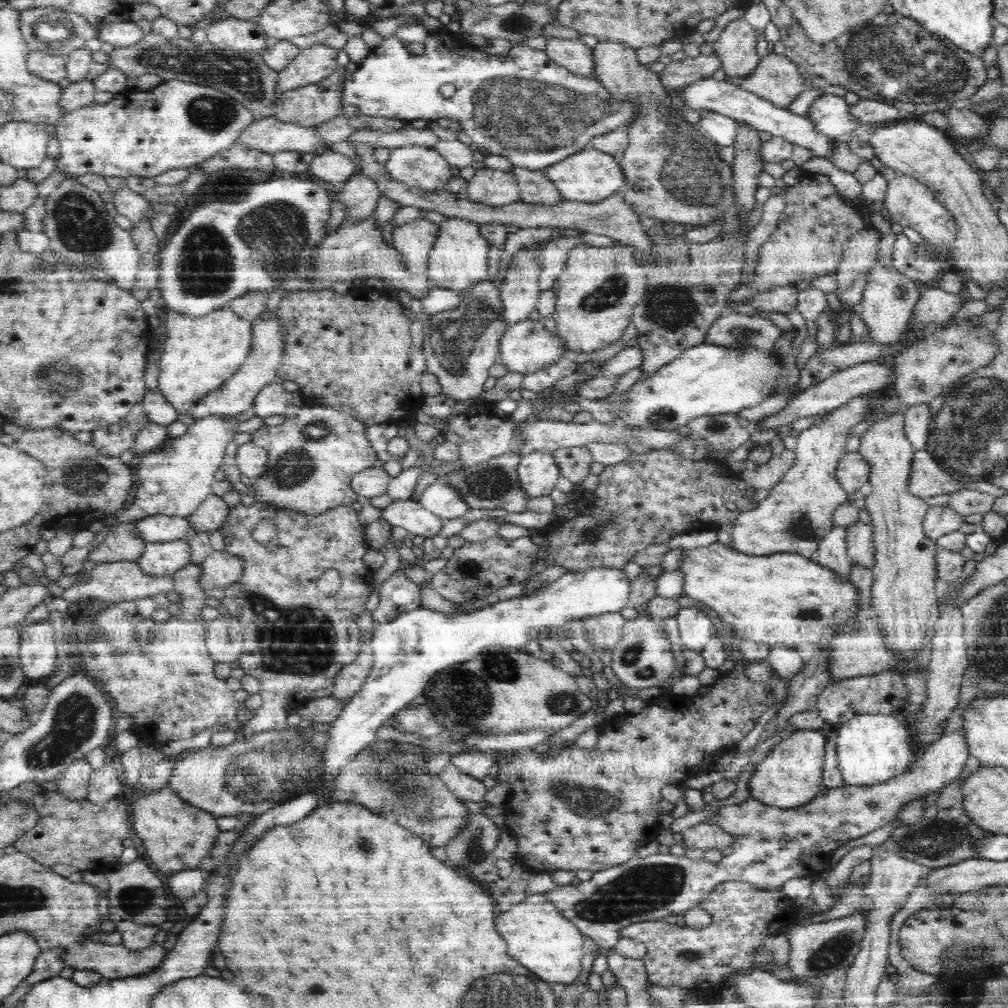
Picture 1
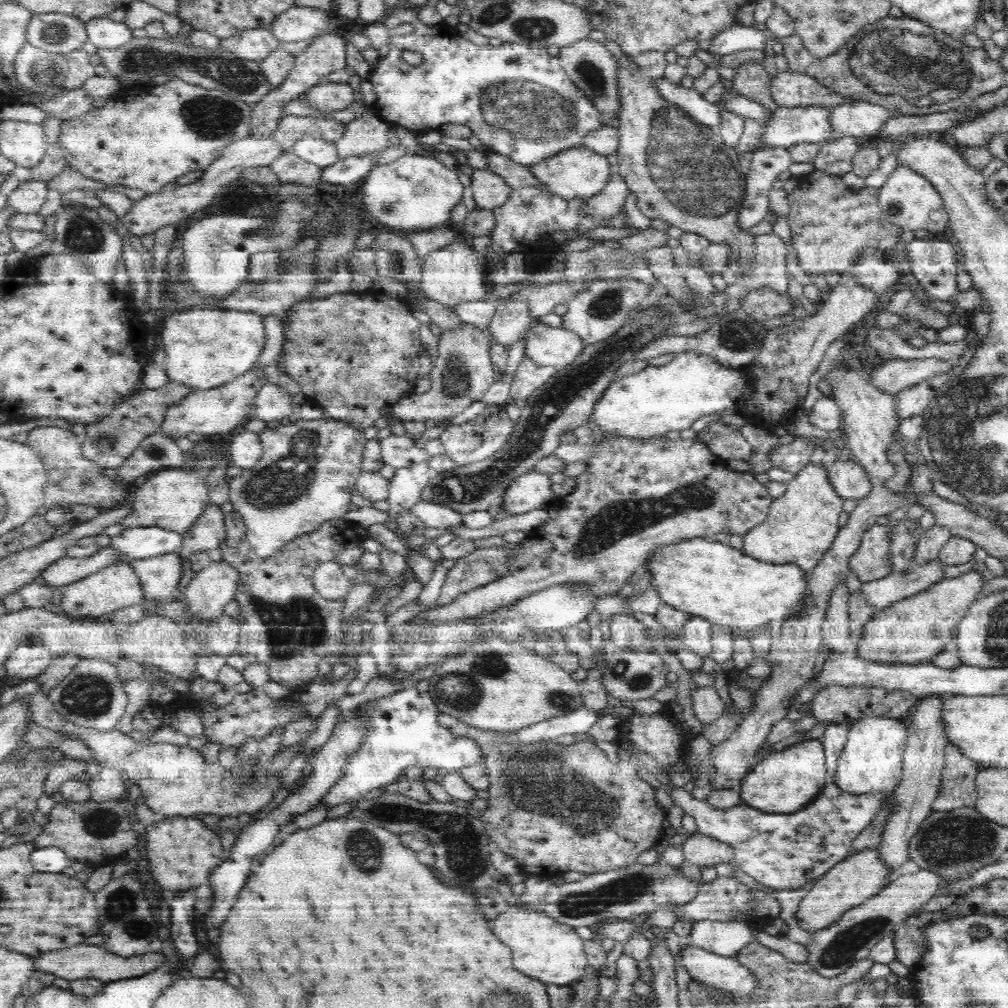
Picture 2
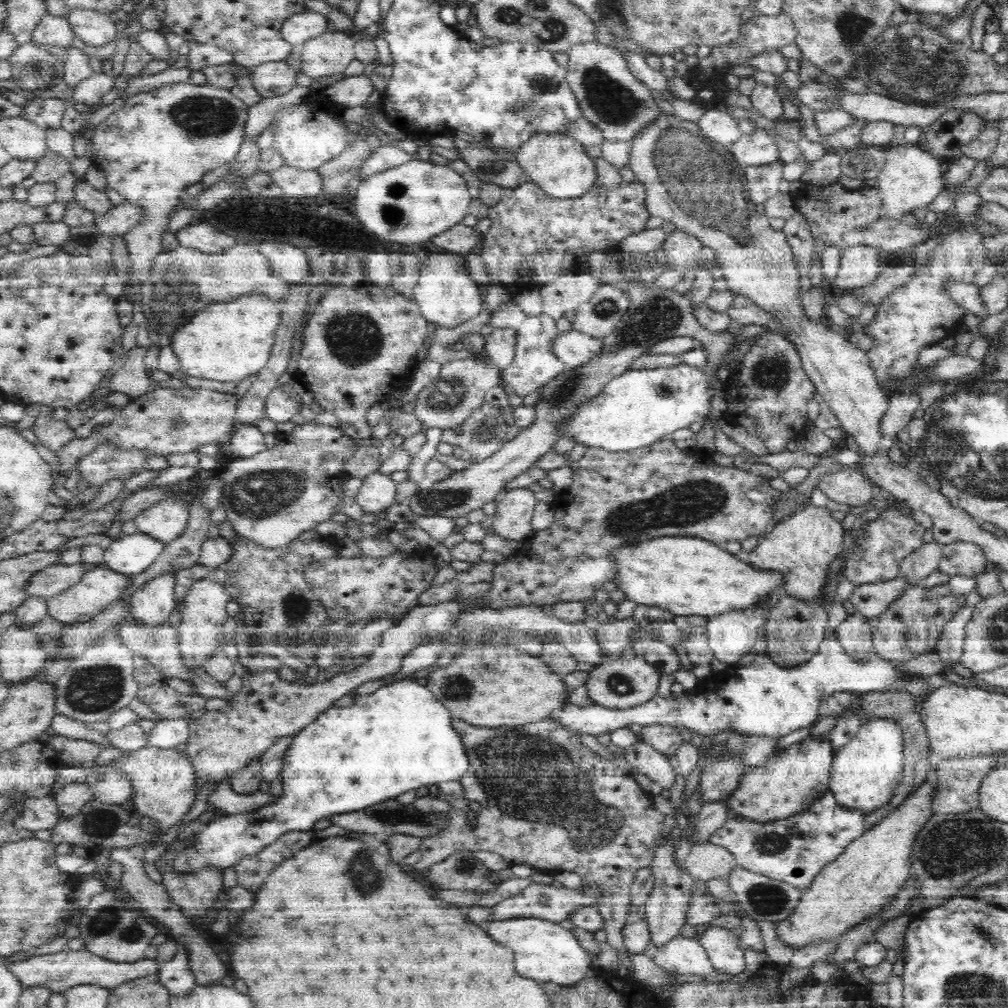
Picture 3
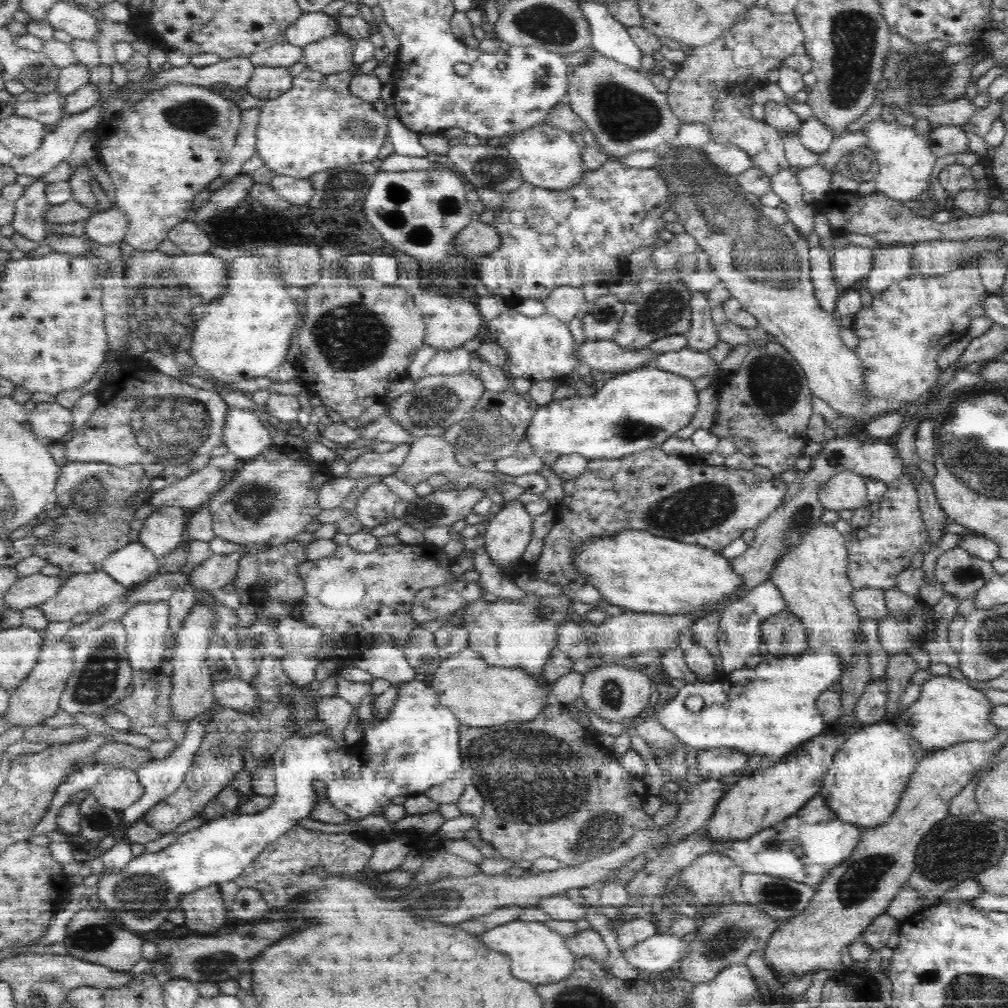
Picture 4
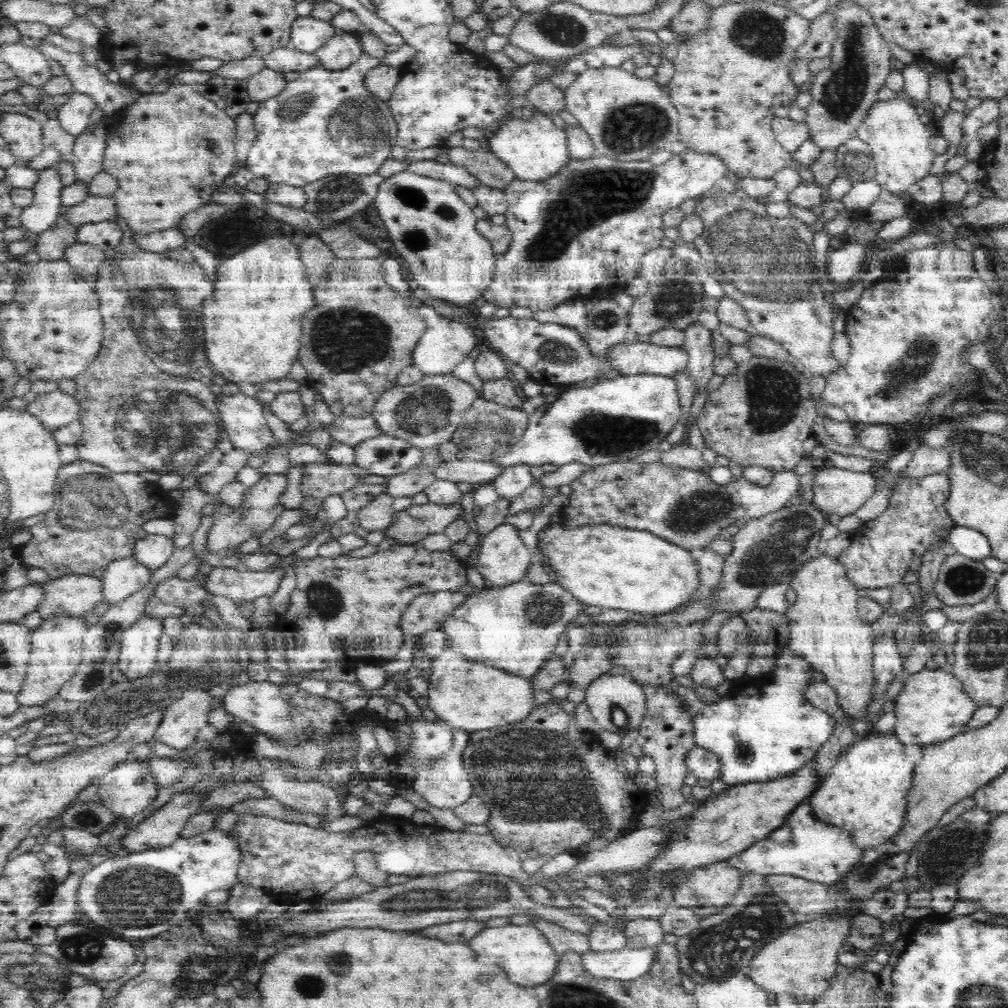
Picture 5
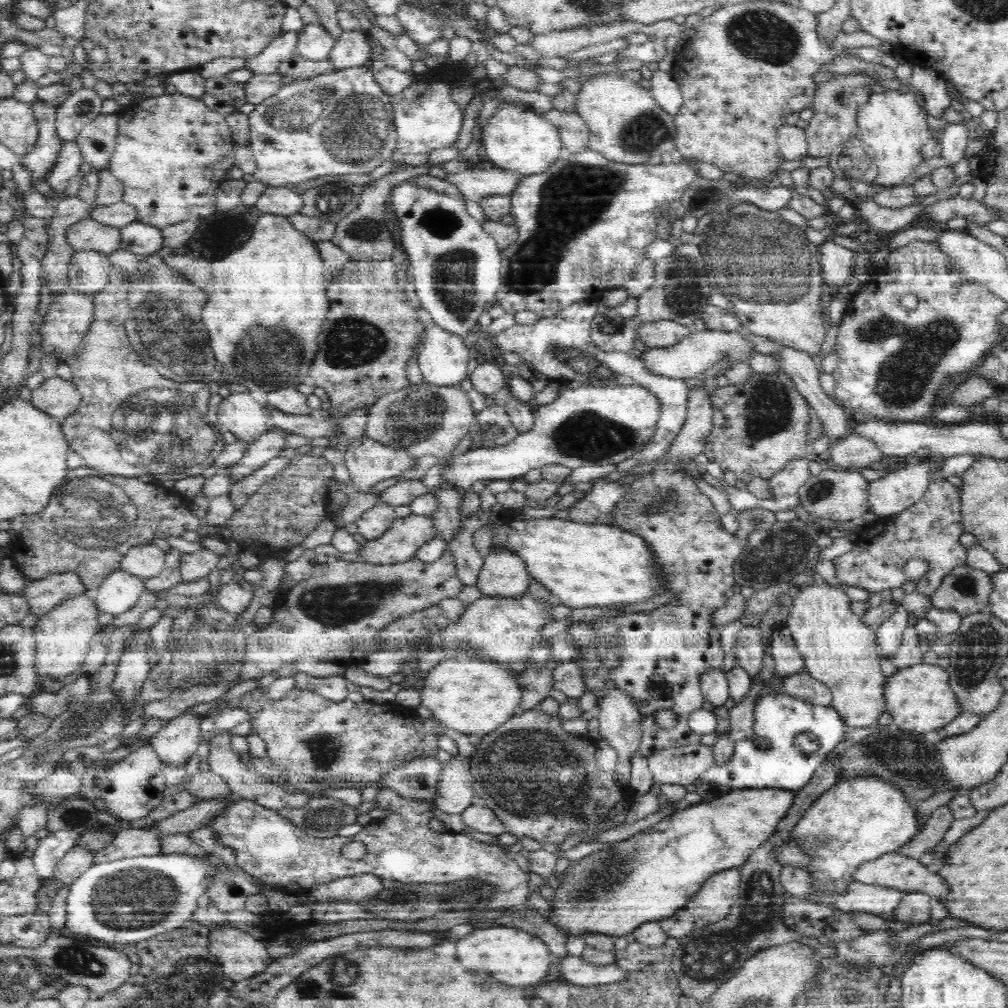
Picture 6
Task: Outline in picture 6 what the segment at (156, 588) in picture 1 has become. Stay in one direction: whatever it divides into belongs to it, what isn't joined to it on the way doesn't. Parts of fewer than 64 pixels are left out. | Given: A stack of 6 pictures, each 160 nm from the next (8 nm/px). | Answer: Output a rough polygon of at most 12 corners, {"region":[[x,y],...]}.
{"region":[[77,574],[27,582],[29,612],[42,616],[84,590]]}

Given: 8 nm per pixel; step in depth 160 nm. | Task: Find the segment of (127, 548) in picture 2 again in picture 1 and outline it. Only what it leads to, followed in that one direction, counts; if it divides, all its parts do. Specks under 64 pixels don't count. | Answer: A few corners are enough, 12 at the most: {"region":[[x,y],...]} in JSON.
{"region":[[152,515],[136,522],[144,543],[170,543],[190,532],[188,517]]}

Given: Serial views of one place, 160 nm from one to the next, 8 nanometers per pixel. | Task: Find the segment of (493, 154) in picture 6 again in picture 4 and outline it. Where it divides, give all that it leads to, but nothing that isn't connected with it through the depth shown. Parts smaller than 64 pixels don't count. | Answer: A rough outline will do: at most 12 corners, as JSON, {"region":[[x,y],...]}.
{"region":[[532,126],[506,144],[526,182],[572,188],[584,176],[573,135]]}

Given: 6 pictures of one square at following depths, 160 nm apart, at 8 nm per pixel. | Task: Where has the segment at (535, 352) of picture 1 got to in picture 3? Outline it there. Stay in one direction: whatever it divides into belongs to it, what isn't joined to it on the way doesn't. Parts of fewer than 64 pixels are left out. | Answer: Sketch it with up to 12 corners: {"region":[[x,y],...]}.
{"region":[[559,332],[552,355],[569,369],[591,363],[601,339]]}

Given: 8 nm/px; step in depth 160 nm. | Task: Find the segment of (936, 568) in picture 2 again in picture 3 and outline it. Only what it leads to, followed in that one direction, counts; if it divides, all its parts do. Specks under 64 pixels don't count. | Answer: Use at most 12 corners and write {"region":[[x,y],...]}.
{"region":[[902,576],[861,584],[849,599],[866,619],[883,614],[913,585]]}

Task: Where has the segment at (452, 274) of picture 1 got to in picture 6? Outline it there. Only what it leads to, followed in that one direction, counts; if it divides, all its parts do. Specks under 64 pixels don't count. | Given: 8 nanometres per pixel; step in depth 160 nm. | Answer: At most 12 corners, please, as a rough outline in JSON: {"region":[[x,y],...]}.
{"region":[[429,312],[417,355],[424,383],[459,387],[470,352],[460,336],[438,328]]}

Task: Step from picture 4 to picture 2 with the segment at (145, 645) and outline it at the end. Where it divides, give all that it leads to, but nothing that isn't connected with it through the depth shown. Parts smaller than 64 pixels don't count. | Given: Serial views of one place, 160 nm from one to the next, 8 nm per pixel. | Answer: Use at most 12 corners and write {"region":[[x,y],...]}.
{"region":[[178,551],[130,565],[144,598],[170,602],[182,579]]}

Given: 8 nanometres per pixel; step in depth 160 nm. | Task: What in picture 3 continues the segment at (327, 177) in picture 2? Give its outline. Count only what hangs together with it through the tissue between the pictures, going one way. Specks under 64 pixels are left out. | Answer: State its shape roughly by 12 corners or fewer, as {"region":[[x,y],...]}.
{"region":[[376,145],[359,168],[365,179],[413,156],[400,147]]}

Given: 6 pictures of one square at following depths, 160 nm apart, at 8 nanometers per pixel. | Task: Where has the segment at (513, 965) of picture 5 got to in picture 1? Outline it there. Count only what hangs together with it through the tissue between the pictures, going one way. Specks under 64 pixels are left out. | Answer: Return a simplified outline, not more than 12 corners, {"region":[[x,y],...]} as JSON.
{"region":[[544,894],[495,927],[508,955],[543,981],[570,985],[584,935]]}

